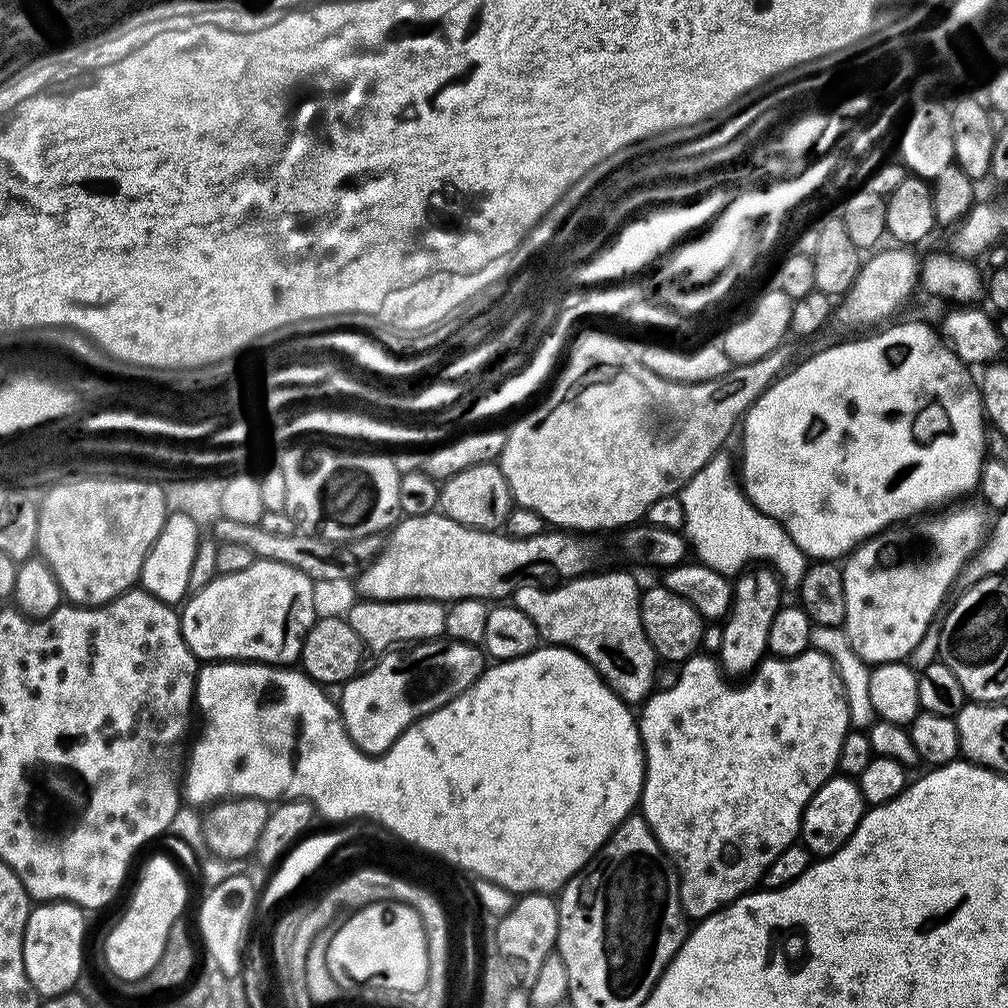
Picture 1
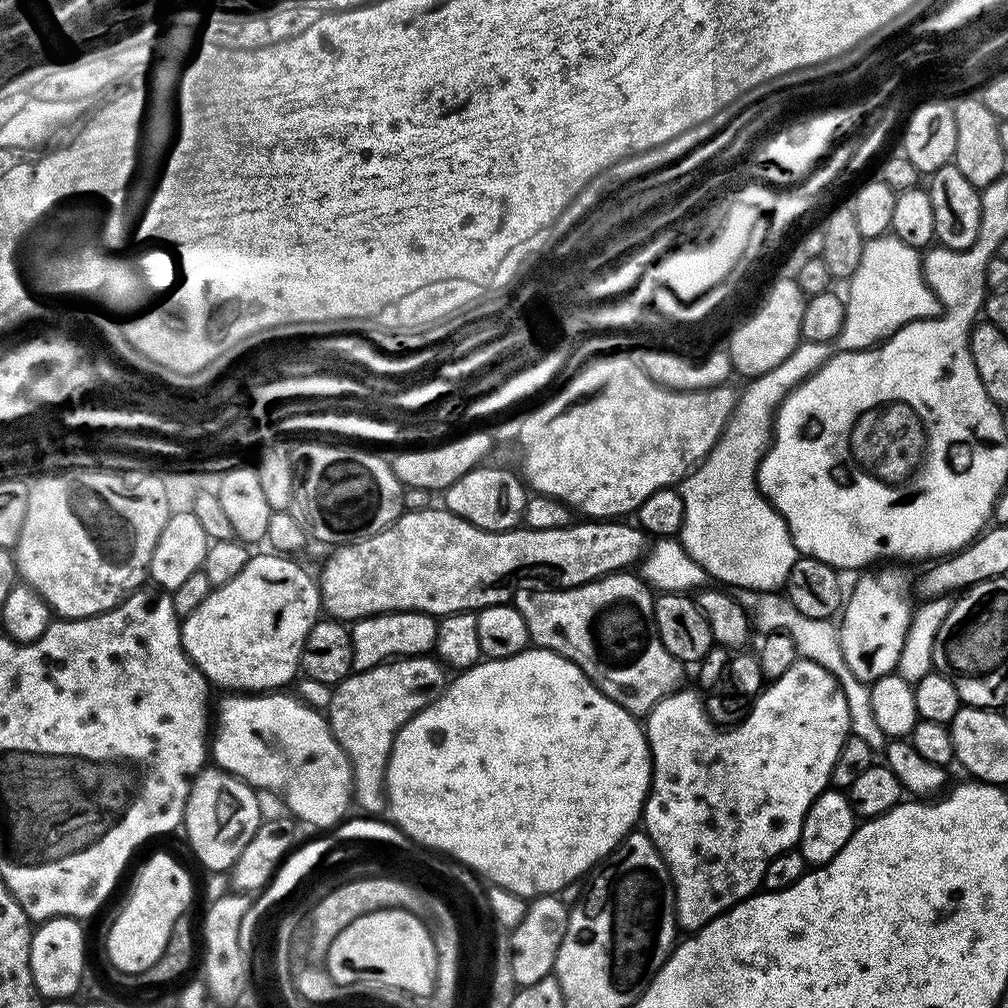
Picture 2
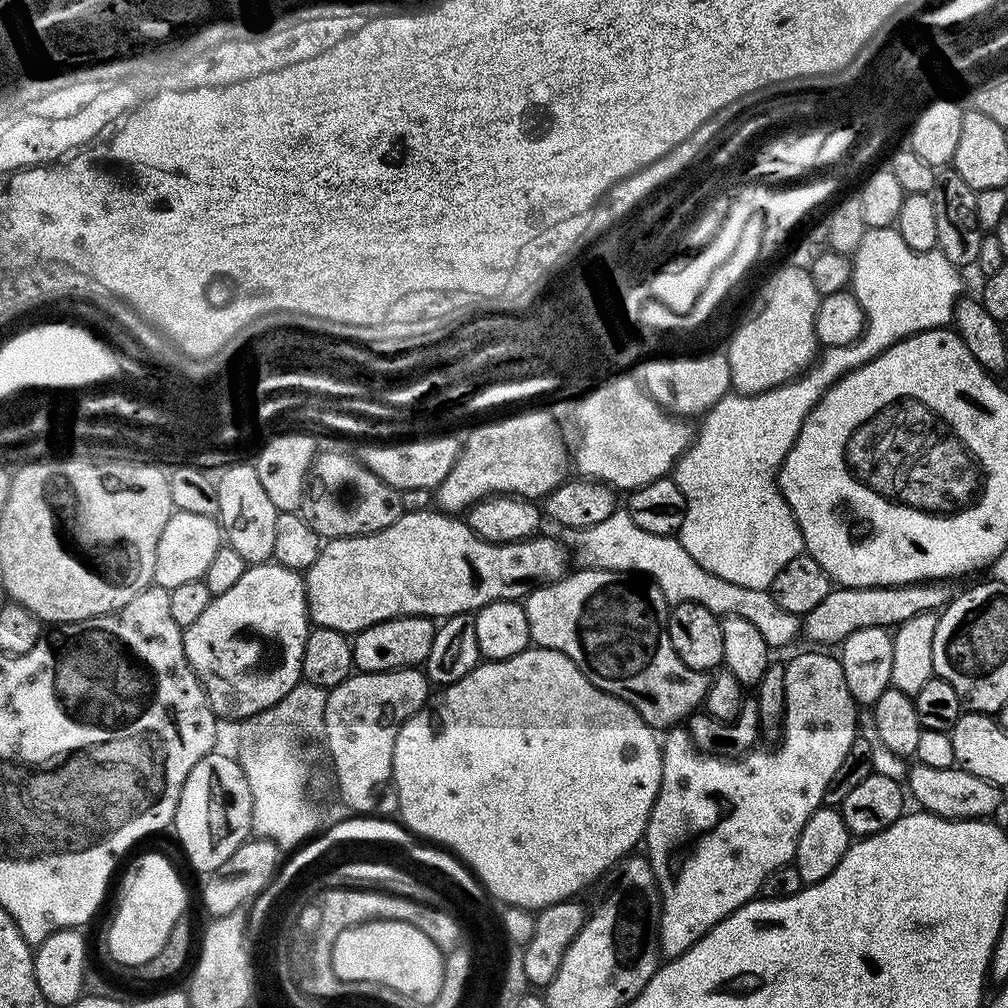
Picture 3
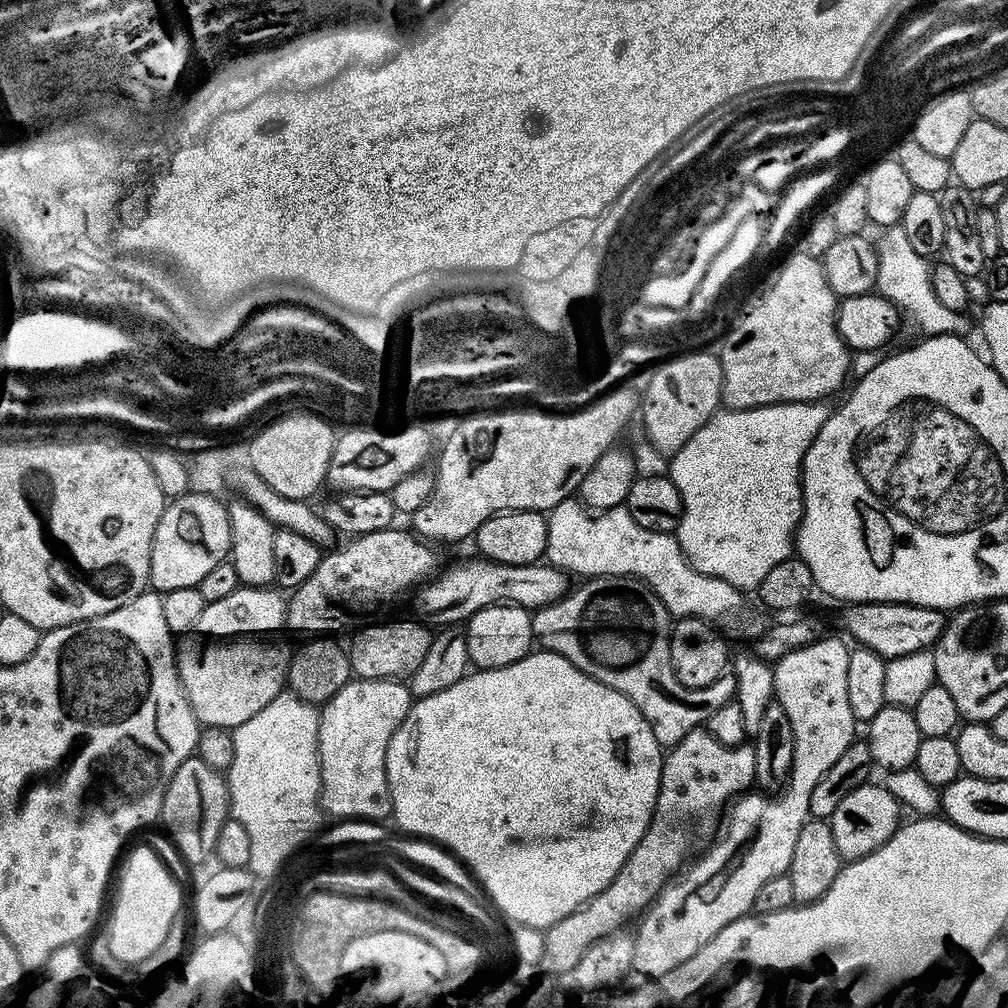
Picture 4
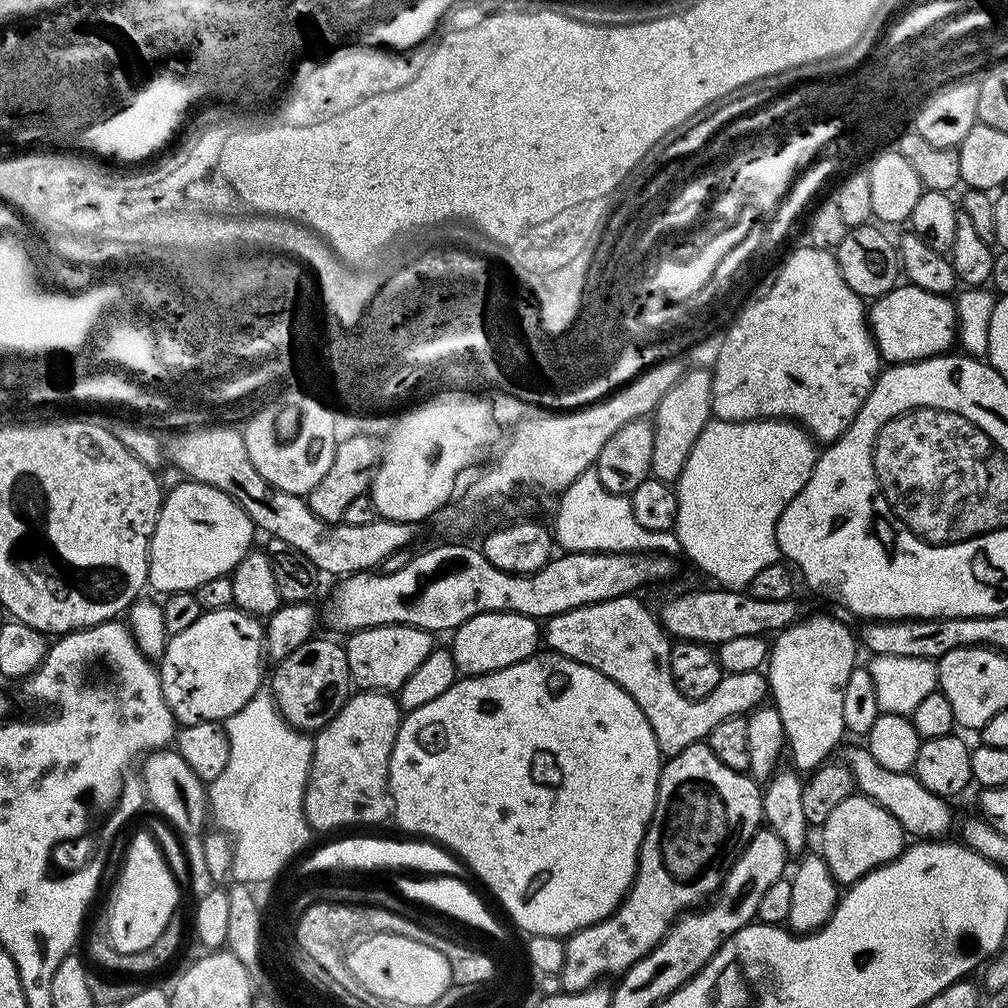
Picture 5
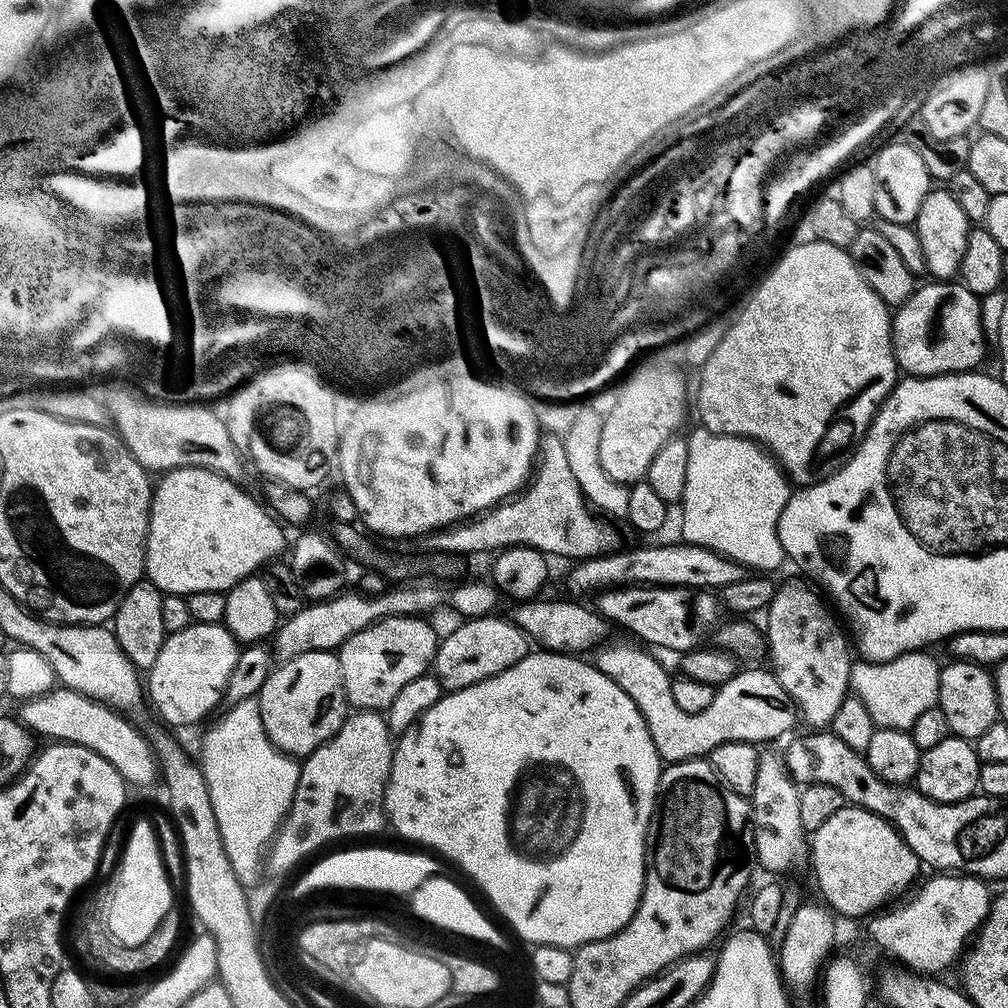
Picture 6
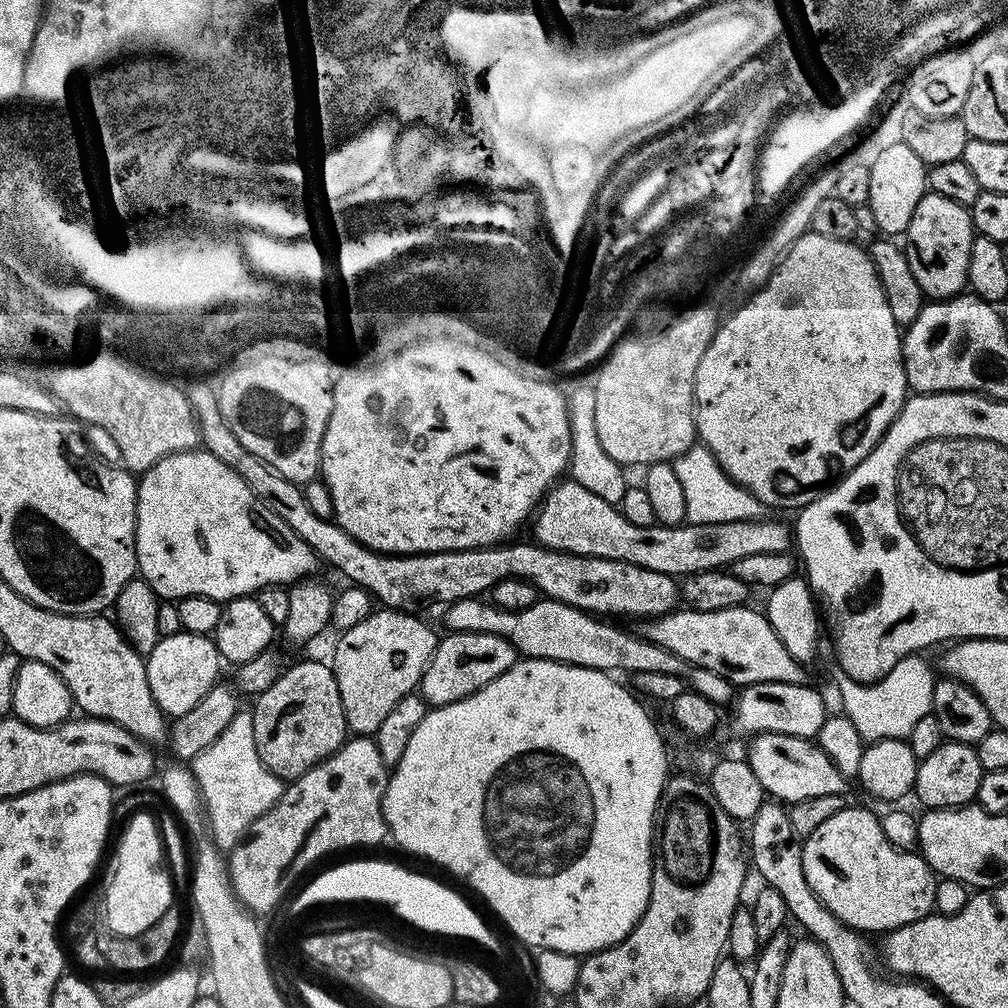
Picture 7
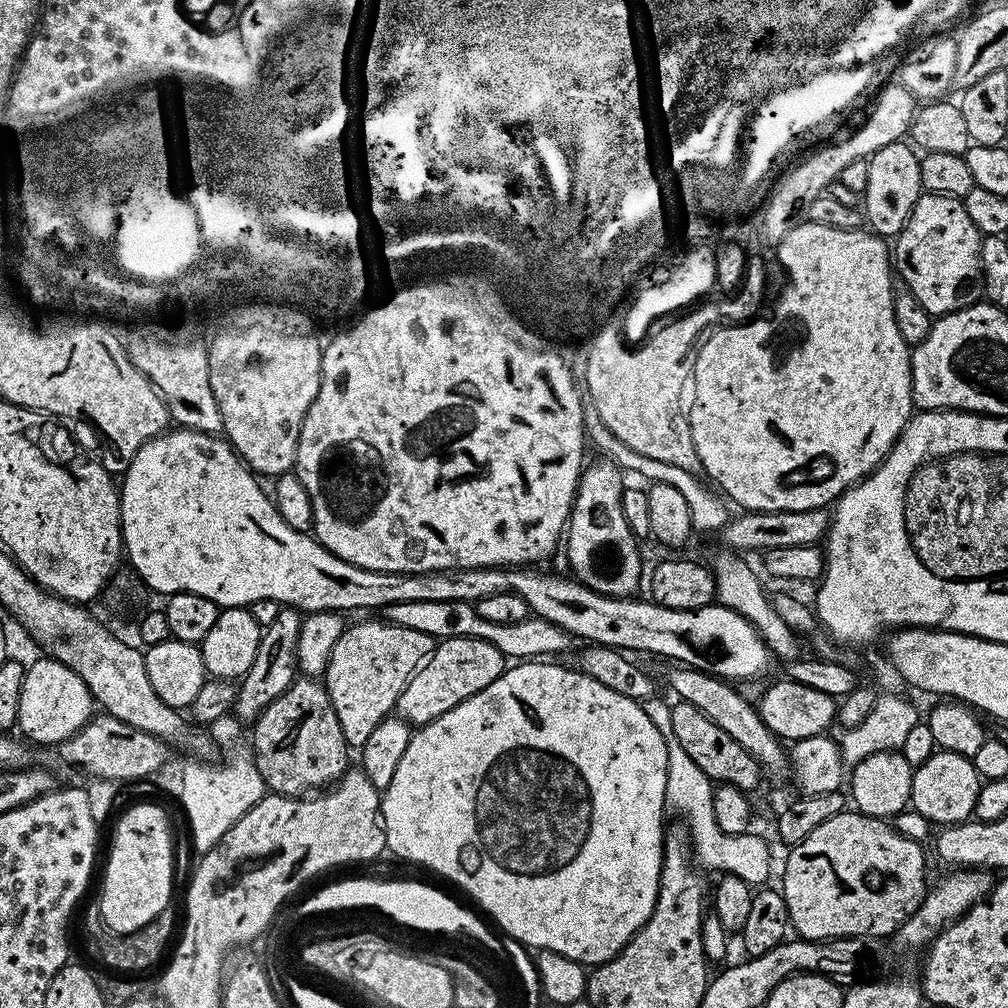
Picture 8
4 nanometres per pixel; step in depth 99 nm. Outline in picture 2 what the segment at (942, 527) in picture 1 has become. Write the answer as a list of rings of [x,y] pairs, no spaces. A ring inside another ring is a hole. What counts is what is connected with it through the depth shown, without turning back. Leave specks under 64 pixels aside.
[[[876,566],[861,571],[857,575],[860,577],[856,585],[847,593],[838,620],[842,658],[846,658],[846,666],[850,666],[854,675],[870,686],[878,678],[896,672],[898,657],[902,654],[902,642],[906,642],[906,634],[910,630],[914,604],[908,601],[908,592],[910,596],[914,580],[900,568],[903,567]]]

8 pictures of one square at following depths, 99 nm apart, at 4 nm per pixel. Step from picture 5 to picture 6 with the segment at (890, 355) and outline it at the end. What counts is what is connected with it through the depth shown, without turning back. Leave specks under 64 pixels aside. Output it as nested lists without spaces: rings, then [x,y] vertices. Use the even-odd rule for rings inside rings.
[[[928,282],[932,284],[921,283],[913,292],[911,298],[905,304],[899,305],[892,316],[892,353],[896,355],[896,367],[901,373],[908,376],[945,376],[951,372],[971,372],[979,369],[984,360],[984,343],[986,337],[984,327],[982,326],[982,314],[980,313],[981,297],[975,296],[966,286],[959,282]]]

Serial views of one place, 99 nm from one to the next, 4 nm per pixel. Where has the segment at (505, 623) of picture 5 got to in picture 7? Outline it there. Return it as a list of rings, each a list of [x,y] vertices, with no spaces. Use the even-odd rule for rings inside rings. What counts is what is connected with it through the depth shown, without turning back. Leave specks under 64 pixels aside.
[[[448,632],[437,643],[436,653],[418,681],[419,695],[429,705],[453,704],[494,682],[506,670],[510,670],[518,659],[514,645],[494,634],[474,634],[473,632]]]

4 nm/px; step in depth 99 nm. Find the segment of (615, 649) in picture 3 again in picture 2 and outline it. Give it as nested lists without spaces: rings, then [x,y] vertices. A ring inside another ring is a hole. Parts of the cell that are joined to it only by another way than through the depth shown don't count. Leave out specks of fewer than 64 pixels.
[[[622,571],[578,587],[536,590],[533,596],[531,590],[531,587],[521,586],[512,599],[513,607],[519,610],[522,618],[526,618],[529,641],[537,648],[556,652],[574,662],[598,686],[598,690],[602,690],[602,694],[621,704],[627,712],[637,718],[647,717],[662,698],[681,691],[685,665],[662,646],[656,624],[656,602],[649,585],[639,575]]]

